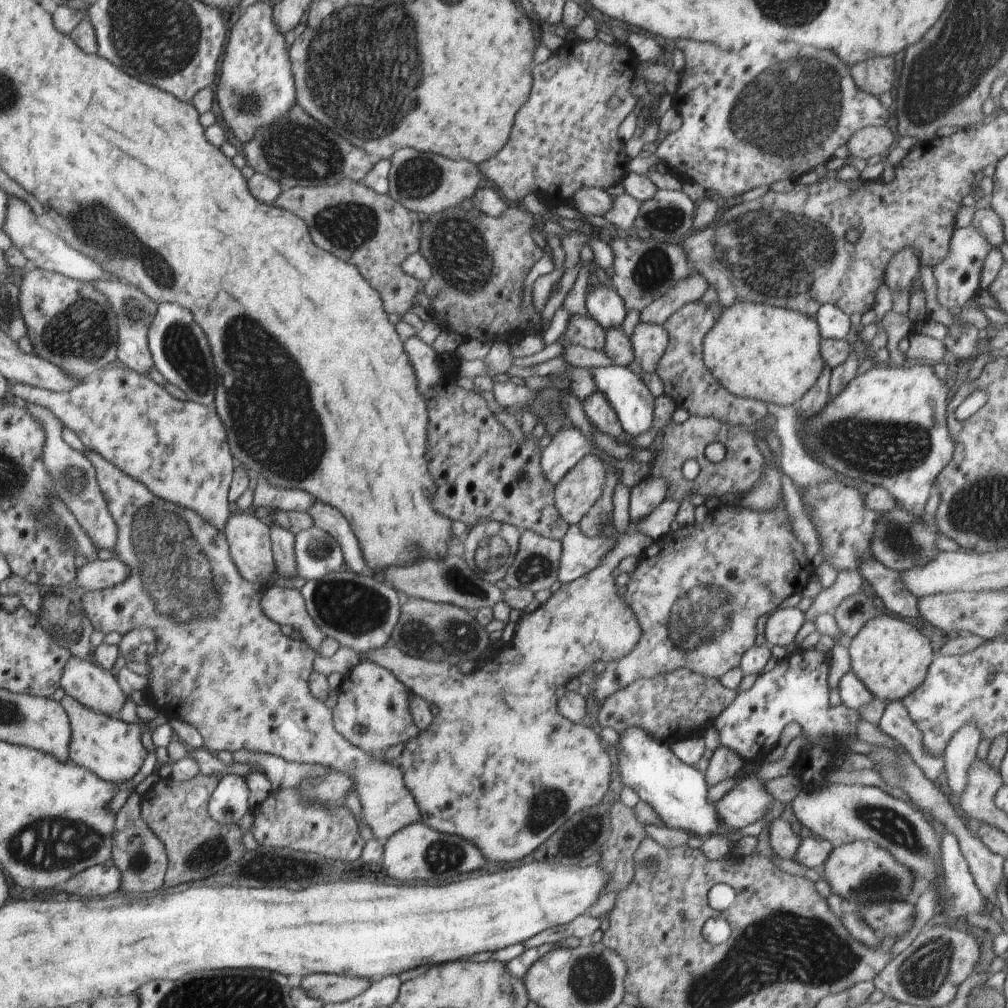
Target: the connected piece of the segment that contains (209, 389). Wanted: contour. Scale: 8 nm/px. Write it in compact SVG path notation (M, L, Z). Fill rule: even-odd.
M168 302L158 303L154 320L152 320L152 324L148 328L147 338L150 352L152 352L152 360L154 360L154 367L158 369L160 374L169 383L182 390L188 396L188 401L196 402L203 406L214 405L216 387L219 381L214 367L213 355L210 344L206 339L206 334L194 322L192 314L188 310L184 310L184 308L180 308L178 304L168 304Z

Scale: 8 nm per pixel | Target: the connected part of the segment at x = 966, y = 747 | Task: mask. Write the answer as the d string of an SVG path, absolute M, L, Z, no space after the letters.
M964 724L944 750L944 773L949 788L962 796L968 782L968 768L974 762L980 744L980 730L974 724Z

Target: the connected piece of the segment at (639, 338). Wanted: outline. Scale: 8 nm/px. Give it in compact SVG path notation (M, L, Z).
M639 322L631 336L631 346L635 361L640 364L642 372L652 374L656 372L658 360L664 356L668 348L668 332L658 324Z

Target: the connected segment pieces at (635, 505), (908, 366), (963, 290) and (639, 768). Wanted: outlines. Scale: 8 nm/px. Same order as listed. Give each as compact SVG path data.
M650 478L631 488L629 500L629 524L638 526L668 498L668 482L664 478Z
M909 360L900 368L880 364L850 380L804 424L798 422L796 432L803 446L812 450L811 456L816 462L854 482L886 488L902 511L910 512L920 522L927 522L926 503L935 490L937 477L954 453L954 442L947 426L949 394L947 382L934 374L930 362Z
M972 224L965 228L956 229L952 234L949 245L948 256L944 256L944 260L940 260L940 264L936 264L932 268L932 272L934 272L936 279L938 304L947 307L950 311L958 312L981 289L981 269L986 256L988 256L993 247L982 236L982 232L978 232Z
M626 728L619 735L616 753L620 780L624 786L630 786L640 801L646 802L654 810L656 816L660 816L664 827L678 828L700 837L720 835L728 839L730 849L736 845L742 836L720 820L716 802L708 799L708 780L697 766L684 764L671 752L670 746L648 736L644 728Z

